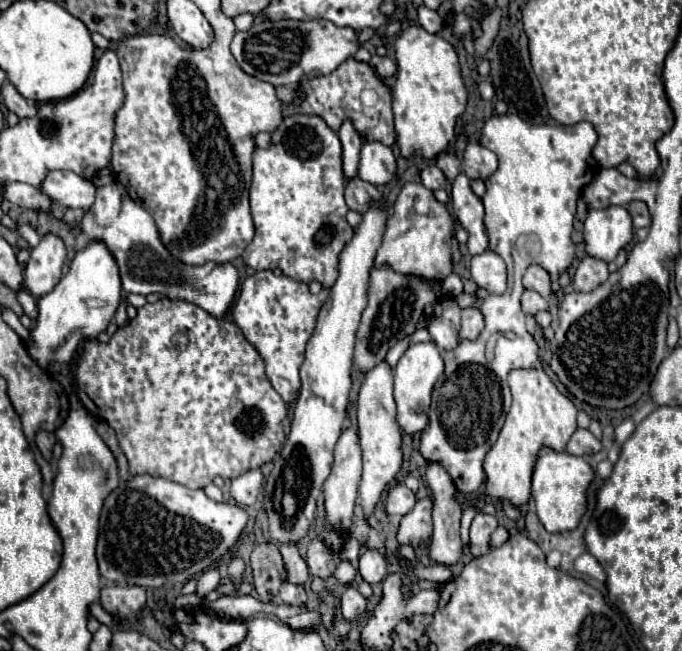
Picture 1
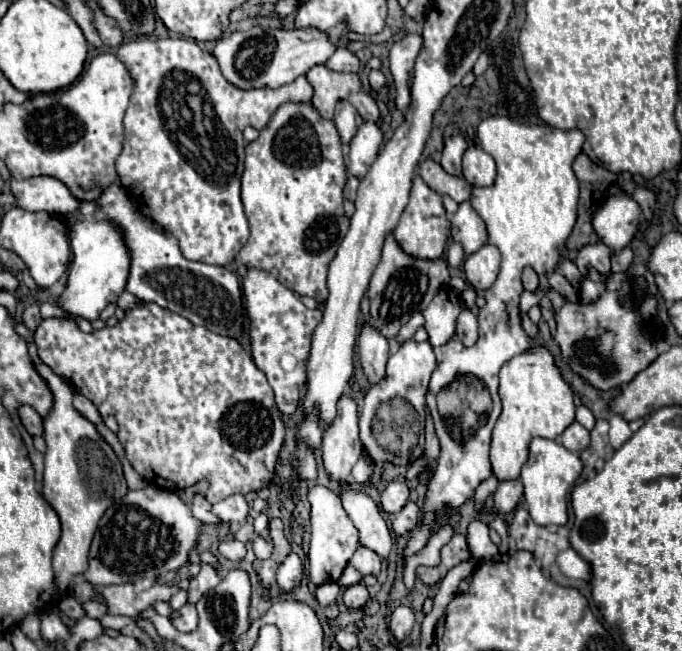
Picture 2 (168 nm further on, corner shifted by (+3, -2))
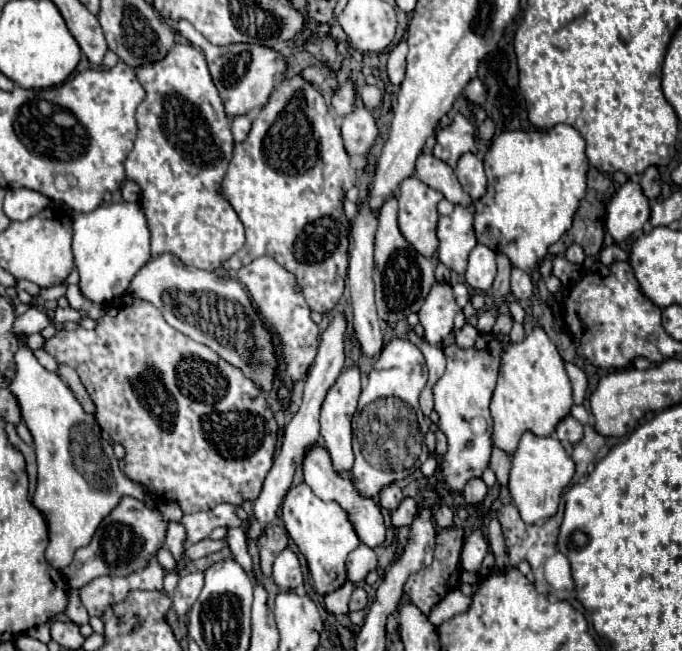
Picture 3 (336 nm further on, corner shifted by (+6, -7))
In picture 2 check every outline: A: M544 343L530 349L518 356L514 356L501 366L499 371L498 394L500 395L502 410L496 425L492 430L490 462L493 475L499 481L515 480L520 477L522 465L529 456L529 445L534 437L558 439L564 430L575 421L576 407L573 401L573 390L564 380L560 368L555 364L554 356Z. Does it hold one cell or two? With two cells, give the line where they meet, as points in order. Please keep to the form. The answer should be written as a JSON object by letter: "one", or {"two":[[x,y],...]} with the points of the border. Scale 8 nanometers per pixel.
{"A":"one"}

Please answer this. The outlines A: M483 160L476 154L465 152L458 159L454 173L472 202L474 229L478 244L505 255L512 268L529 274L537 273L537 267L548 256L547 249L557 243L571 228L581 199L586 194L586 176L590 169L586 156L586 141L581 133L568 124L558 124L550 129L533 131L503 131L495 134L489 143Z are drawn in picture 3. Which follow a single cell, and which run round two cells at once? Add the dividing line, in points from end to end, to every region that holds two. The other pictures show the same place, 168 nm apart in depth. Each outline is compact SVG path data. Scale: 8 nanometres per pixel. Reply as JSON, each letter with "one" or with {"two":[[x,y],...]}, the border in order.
{"A":{"two":[[482,160],[487,184],[483,193],[478,198],[472,200]]}}

